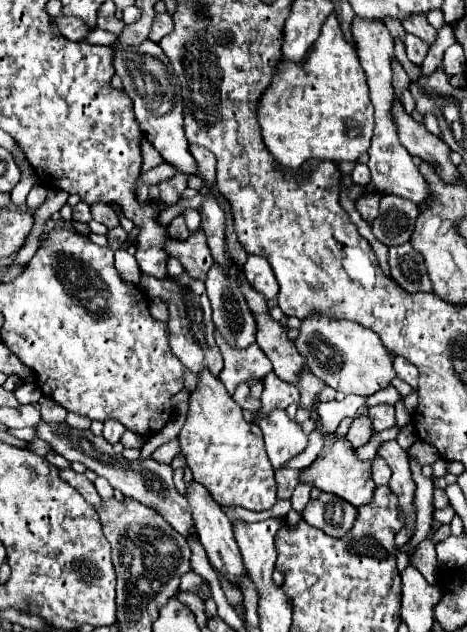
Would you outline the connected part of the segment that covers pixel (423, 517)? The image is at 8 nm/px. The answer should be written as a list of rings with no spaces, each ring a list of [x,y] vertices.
[[[411,460],[411,472],[413,472],[413,480],[417,484],[417,492],[415,492],[415,506],[417,506],[417,530],[409,542],[411,548],[415,548],[419,542],[423,542],[431,530],[431,522],[433,522],[433,482],[431,478],[425,478],[421,474],[421,466]]]

